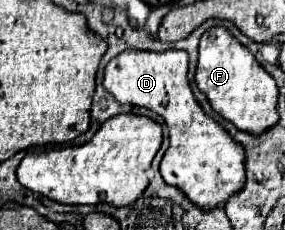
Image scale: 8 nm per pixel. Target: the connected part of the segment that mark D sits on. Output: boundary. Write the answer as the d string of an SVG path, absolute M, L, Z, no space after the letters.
M124 50L120 56L112 58L106 64L104 72L104 88L118 100L132 106L142 106L166 120L170 130L170 148L166 150L160 162L160 174L166 184L176 186L184 192L184 196L196 204L198 208L212 210L224 206L240 188L246 184L246 168L244 168L244 148L232 140L232 136L210 116L204 114L200 104L194 100L188 82L188 54L180 50L166 52L142 52L142 50Z

